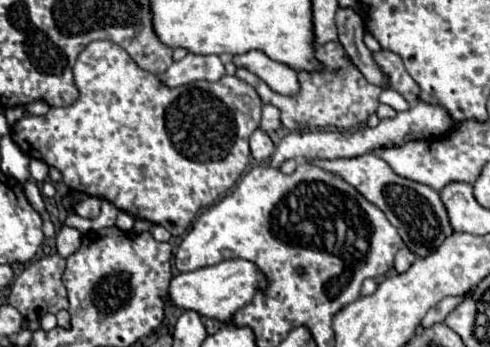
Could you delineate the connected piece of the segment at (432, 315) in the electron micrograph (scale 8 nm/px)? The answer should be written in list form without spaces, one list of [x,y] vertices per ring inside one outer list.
[[[445,297],[443,301],[439,301],[435,307],[431,307],[431,309],[427,311],[427,315],[425,315],[423,321],[421,321],[421,327],[431,327],[431,325],[435,325],[435,323],[441,323],[459,303],[463,303],[463,299],[465,299],[465,297]]]

